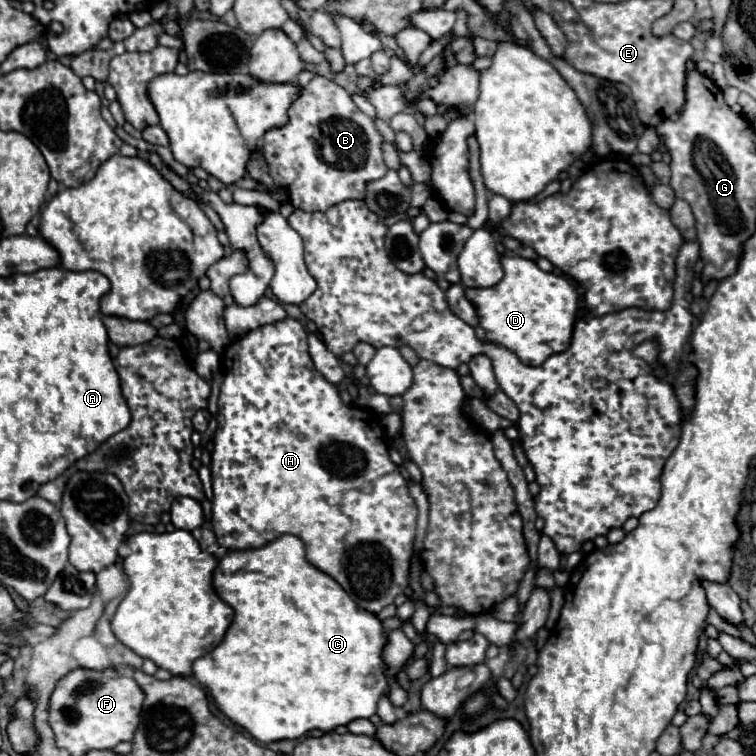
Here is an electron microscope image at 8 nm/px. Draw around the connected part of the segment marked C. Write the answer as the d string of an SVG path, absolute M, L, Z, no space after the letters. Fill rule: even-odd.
M280 535L278 539L266 543L264 547L258 547L258 549L228 551L220 559L218 567L214 569L214 589L216 589L218 597L234 609L234 621L232 621L230 629L226 631L224 641L218 647L214 647L208 655L196 659L192 671L194 671L194 677L208 687L218 709L232 723L244 727L254 739L258 739L262 743L272 743L272 741L282 741L282 739L300 739L302 735L306 735L312 729L320 729L320 731L328 733L328 731L334 731L334 727L348 725L354 719L370 719L376 713L376 703L380 701L380 697L390 695L386 663L382 659L382 651L388 643L388 633L384 631L382 621L374 613L362 611L362 607L358 607L358 603L354 603L350 599L350 595L346 595L346 591L330 575L326 575L320 569L316 569L314 565L310 565L304 557L304 543L296 535Z

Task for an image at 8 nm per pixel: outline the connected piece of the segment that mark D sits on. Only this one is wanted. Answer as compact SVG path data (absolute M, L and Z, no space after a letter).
M518 255L502 257L502 267L504 279L498 285L488 289L466 289L466 297L472 301L488 341L504 345L516 353L522 363L538 367L550 355L570 347L578 293L568 279L542 271L530 259Z

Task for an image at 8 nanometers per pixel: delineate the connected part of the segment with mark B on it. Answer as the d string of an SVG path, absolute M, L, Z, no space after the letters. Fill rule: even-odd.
M314 77L292 103L288 125L264 135L262 153L272 179L288 191L292 207L326 211L346 199L364 199L366 183L386 175L382 143L372 117L362 113L350 93L326 77Z

